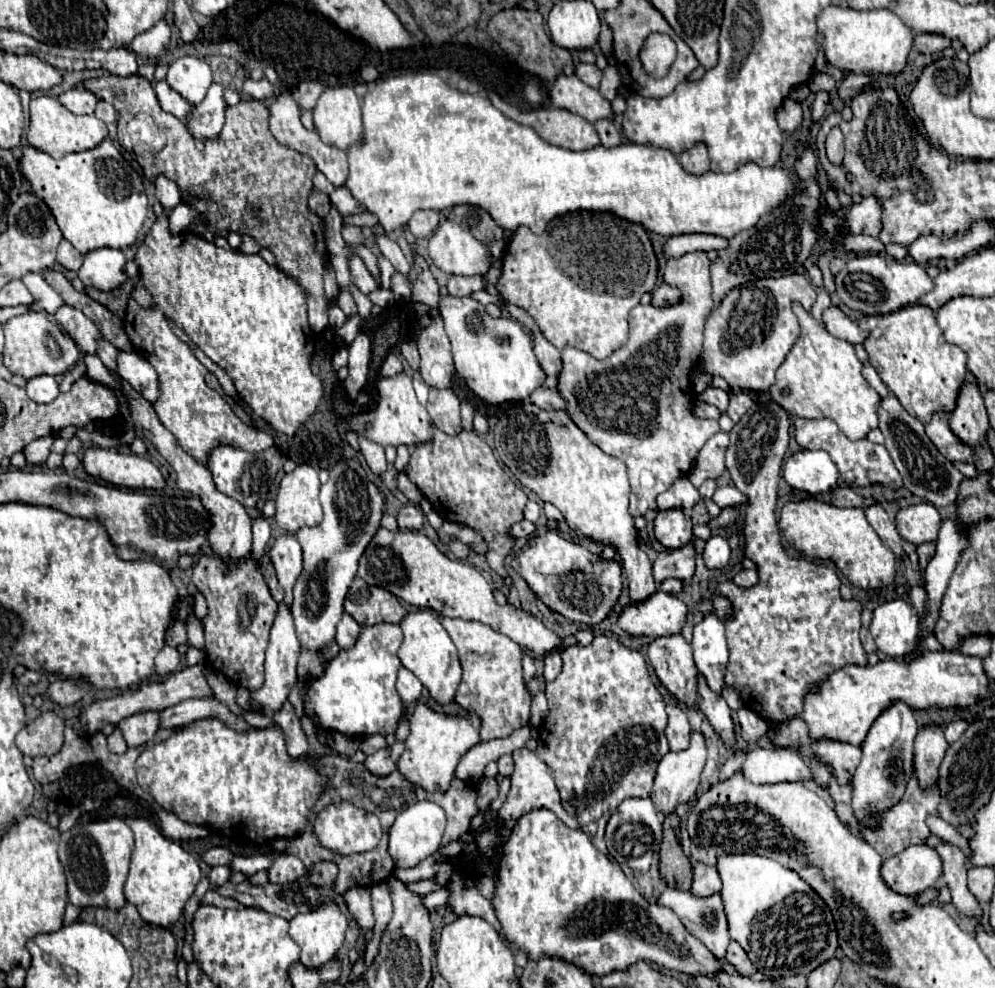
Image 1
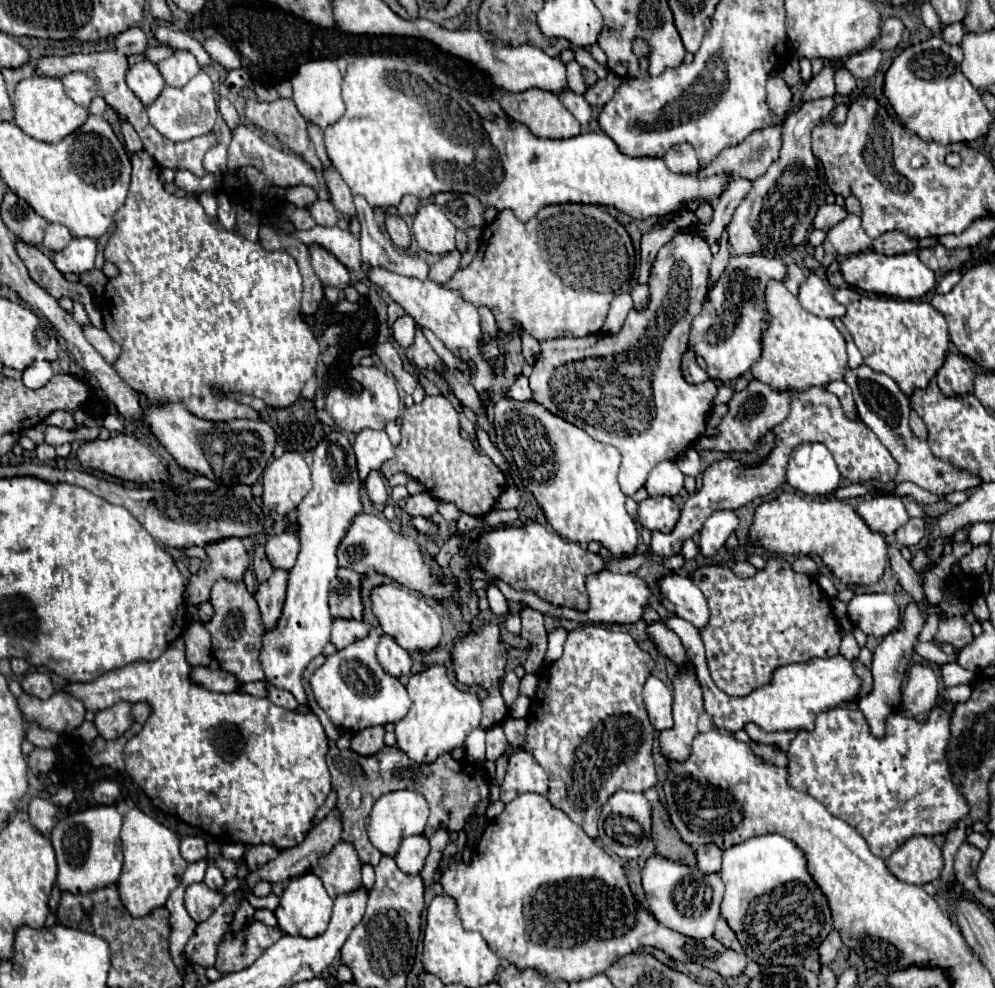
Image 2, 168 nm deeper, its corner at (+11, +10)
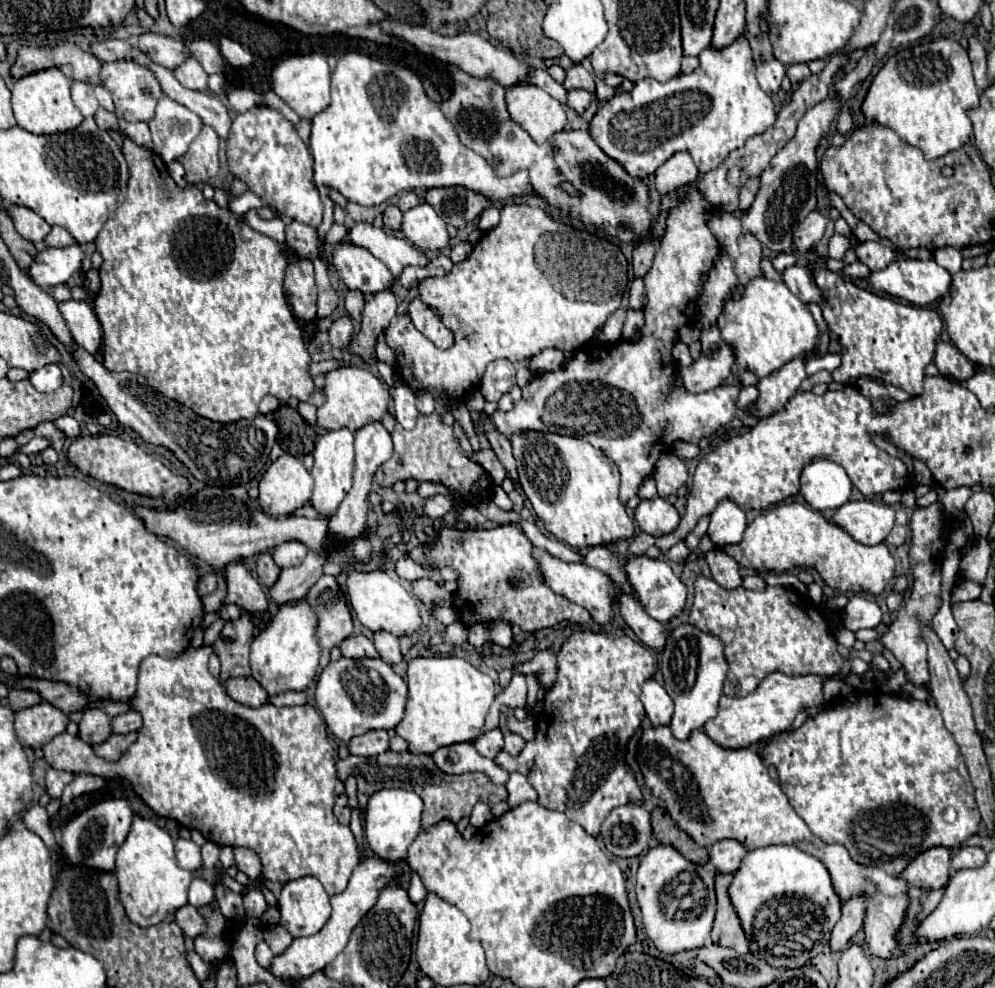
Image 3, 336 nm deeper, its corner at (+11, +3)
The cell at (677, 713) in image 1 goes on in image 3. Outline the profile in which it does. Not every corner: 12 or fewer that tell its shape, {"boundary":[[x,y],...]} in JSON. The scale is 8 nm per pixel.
{"boundary":[[655,681],[643,683],[641,701],[651,725],[669,725],[673,701]]}

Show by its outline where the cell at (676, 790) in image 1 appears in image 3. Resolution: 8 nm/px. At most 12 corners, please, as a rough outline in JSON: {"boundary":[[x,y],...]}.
{"boundary":[[693,625],[667,635],[659,669],[687,739],[717,715],[723,643]]}

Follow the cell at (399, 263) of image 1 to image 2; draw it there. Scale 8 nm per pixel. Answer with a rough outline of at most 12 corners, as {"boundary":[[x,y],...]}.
{"boundary":[[333,164],[325,168],[333,206],[347,220],[357,218],[353,194]]}

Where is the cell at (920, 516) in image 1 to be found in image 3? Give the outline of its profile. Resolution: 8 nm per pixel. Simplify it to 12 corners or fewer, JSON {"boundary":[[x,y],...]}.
{"boundary":[[847,501],[829,519],[861,545],[895,523],[885,503]]}

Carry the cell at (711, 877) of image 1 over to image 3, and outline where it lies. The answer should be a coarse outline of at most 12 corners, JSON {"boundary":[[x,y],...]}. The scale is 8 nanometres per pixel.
{"boundary":[[735,839],[717,841],[709,853],[717,873],[733,873],[749,849]]}

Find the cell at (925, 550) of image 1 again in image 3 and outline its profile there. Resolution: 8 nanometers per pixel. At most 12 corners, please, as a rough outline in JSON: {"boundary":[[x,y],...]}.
{"boundary":[[897,511],[887,537],[891,545],[903,545],[909,533],[909,517]]}

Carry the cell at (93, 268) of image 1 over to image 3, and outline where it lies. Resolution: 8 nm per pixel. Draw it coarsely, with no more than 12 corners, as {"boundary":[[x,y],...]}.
{"boundary":[[79,245],[37,253],[27,277],[43,291],[81,269]]}

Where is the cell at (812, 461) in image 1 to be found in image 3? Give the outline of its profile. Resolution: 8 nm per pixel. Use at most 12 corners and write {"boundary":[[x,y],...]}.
{"boundary":[[811,461],[801,495],[817,511],[839,509],[853,483],[843,467]]}

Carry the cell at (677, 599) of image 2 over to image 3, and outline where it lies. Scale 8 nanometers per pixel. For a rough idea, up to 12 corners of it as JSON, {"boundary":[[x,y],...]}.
{"boundary":[[647,555],[623,563],[633,595],[659,623],[685,607],[687,587]]}

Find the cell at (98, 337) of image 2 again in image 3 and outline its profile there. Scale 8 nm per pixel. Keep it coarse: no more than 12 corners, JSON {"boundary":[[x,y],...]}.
{"boundary":[[89,301],[57,303],[75,339],[89,353],[101,347],[101,325]]}

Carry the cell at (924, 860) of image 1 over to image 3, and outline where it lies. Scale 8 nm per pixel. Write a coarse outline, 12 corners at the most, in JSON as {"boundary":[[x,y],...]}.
{"boundary":[[931,847],[901,877],[919,889],[943,889],[951,849]]}

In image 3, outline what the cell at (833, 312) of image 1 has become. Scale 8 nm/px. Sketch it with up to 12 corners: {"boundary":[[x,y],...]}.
{"boundary":[[791,265],[783,283],[803,301],[819,303],[823,291],[805,267]]}

